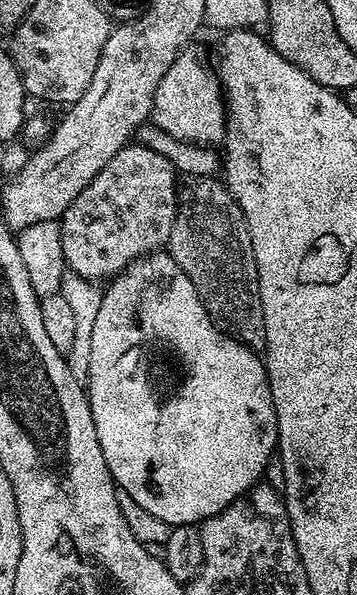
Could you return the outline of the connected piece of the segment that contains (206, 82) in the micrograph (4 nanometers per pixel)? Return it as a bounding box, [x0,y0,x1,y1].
[150,52,226,147]

